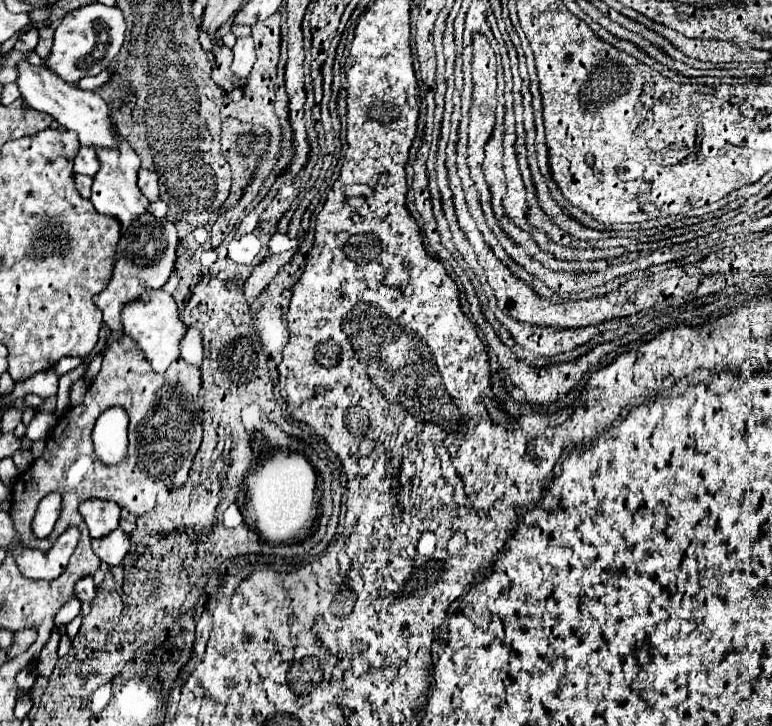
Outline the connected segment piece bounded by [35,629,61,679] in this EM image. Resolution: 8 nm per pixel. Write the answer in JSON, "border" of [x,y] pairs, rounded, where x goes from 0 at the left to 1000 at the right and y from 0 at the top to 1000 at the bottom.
{"border":[[[71,866],[69,875],[66,875],[66,880],[63,880],[63,886],[53,897],[53,905],[51,905],[48,916],[45,916],[45,924],[48,924],[51,933],[61,933],[61,935],[66,933],[66,927],[71,921],[71,913],[74,913],[74,891],[76,891],[76,883],[79,883],[76,880],[76,869]]]}

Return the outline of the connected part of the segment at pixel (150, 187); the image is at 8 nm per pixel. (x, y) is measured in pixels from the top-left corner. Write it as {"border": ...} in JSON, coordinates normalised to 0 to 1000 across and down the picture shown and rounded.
{"border":[[[180,233],[180,260],[193,277],[206,274],[206,255],[203,255],[203,241],[193,238],[190,233]]]}

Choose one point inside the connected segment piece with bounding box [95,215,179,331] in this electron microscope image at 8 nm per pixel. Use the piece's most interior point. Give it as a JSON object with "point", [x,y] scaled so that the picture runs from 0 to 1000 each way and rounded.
{"point":[189,351]}

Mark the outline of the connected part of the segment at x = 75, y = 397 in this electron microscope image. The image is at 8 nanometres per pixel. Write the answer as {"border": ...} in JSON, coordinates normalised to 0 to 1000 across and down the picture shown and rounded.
{"border":[[[100,522],[100,525],[92,530],[92,539],[89,539],[89,552],[92,552],[92,558],[95,558],[95,561],[108,555],[110,539],[113,539],[113,528],[110,528],[108,522]]]}

